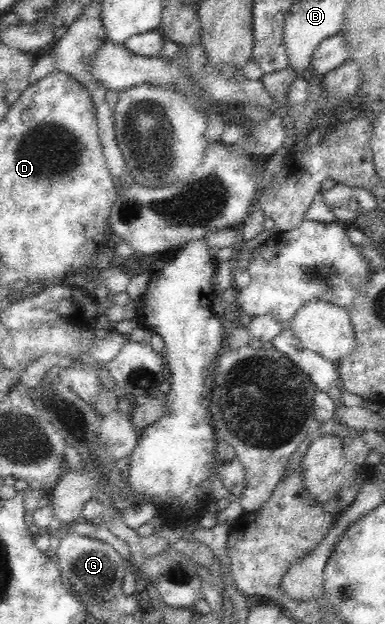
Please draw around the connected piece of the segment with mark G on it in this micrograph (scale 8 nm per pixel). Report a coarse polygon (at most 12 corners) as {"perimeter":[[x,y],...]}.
{"perimeter":[[63,534],[62,584],[84,607],[121,595],[127,562],[106,542]]}

